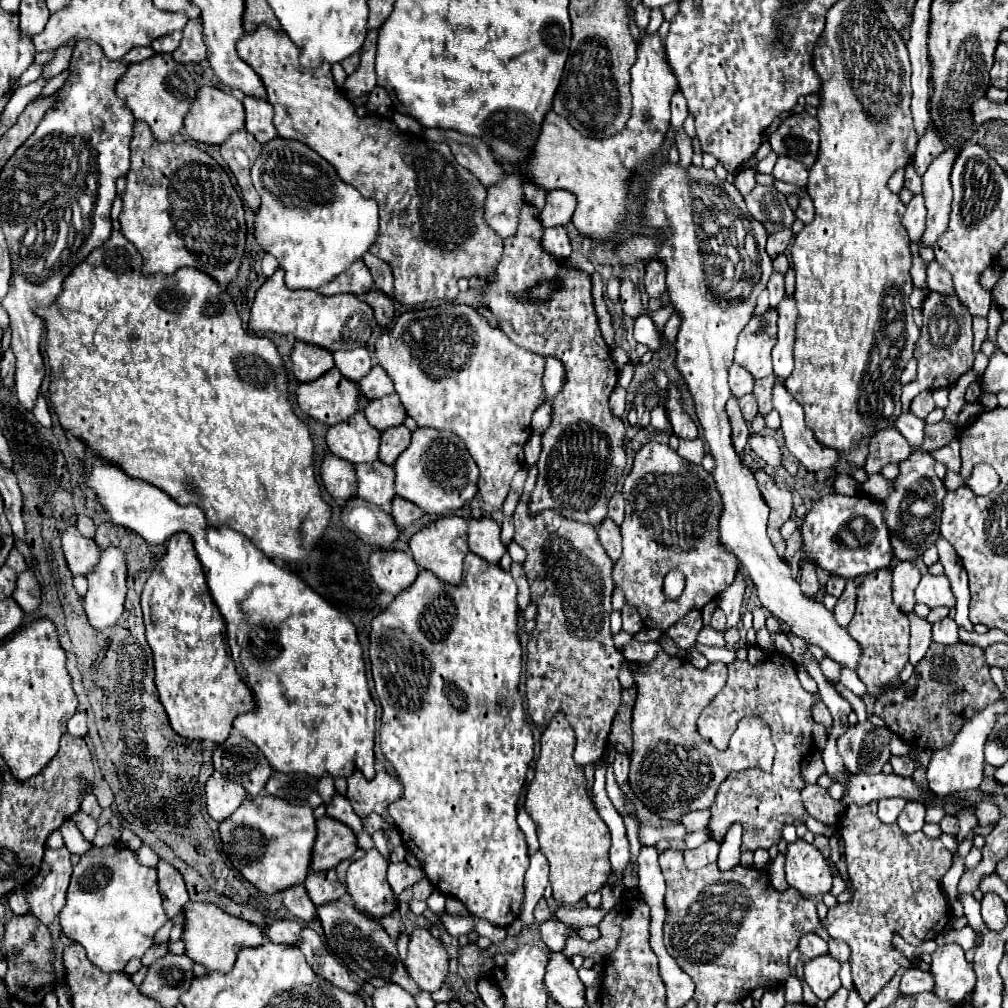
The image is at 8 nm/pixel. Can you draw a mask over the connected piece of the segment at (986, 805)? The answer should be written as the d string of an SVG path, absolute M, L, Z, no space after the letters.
M986 795L984 801L980 801L972 809L976 809L976 813L978 813L978 825L982 825L982 827L992 825L992 823L996 823L1000 819L1000 811L998 811L998 807L992 803L992 799L988 795Z

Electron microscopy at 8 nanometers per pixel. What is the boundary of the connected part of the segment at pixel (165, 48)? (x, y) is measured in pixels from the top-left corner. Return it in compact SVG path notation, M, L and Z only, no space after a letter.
M168 33L168 35L160 37L160 39L156 39L156 41L152 43L152 49L154 49L156 53L172 53L174 49L178 49L180 39L182 39L182 33Z

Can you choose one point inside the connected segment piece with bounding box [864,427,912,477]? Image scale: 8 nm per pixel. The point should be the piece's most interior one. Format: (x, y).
(887, 446)

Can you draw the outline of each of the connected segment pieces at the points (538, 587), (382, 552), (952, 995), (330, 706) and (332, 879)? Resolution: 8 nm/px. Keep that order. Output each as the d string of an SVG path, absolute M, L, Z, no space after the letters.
M528 469L528 479L524 491L520 495L518 507L514 511L516 523L516 537L514 541L526 551L524 573L530 583L532 601L538 607L536 615L536 629L528 635L528 653L526 653L526 697L528 697L528 713L538 727L546 727L556 711L562 711L572 729L576 731L576 746L573 753L575 762L580 767L596 763L604 759L608 747L608 733L616 709L620 705L620 683L618 683L618 669L626 659L616 651L612 633L610 633L610 611L612 611L612 565L614 561L608 559L604 553L596 529L592 525L584 525L572 521L568 517L560 517L556 511L542 511L536 517L528 515L528 501L530 491L534 489L538 469Z
M376 549L368 557L372 581L382 591L390 591L392 595L404 591L418 575L418 565L404 551L396 549Z
M958 943L942 945L932 953L930 973L934 975L934 995L956 1005L964 1003L976 985L976 973Z
M88 453L92 459L94 459L94 467L92 469L86 469L86 483L88 487L92 487L98 495L98 501L104 505L104 509L108 511L110 519L114 525L120 525L120 527L126 527L134 533L138 533L140 537L144 537L148 543L152 545L160 545L160 543L166 543L170 539L170 533L178 533L178 531L184 531L184 533L190 533L192 541L194 541L194 549L196 549L196 555L198 555L198 561L202 563L202 571L206 575L206 585L210 589L210 595L216 603L216 607L220 609L222 617L226 619L226 625L228 625L228 631L226 631L226 637L228 637L228 645L230 645L230 653L232 653L232 659L236 663L236 669L238 669L238 675L244 679L244 683L250 687L252 695L254 695L254 701L256 701L256 707L254 707L254 713L246 713L246 715L238 715L234 719L234 729L246 737L248 741L252 741L262 753L264 757L268 759L268 763L272 765L274 771L282 771L282 773L308 773L308 775L314 775L314 777L320 777L322 773L332 773L332 777L350 777L354 771L360 771L366 779L372 779L374 777L374 729L376 729L376 703L372 701L370 697L370 689L368 689L368 679L366 679L366 667L364 667L364 657L362 657L362 647L358 643L358 637L356 637L356 627L352 625L352 621L340 613L338 609L334 609L328 601L324 601L314 589L310 589L298 575L294 575L292 571L284 569L284 567L278 567L274 565L260 549L256 549L250 539L246 539L244 535L232 531L230 527L226 525L220 525L220 527L212 527L208 525L206 517L204 517L204 511L198 507L198 505L178 505L174 499L170 499L164 491L160 491L158 487L152 487L150 483L144 483L140 479L132 479L128 475L124 475L116 465L110 465L110 463L104 463L100 457L94 457L92 453Z
M318 871L318 873L310 873L304 881L306 885L306 891L312 899L312 903L318 907L318 905L324 905L324 903L330 903L330 901L336 901L340 897L346 895L346 889L344 885L338 881L336 877L336 871Z

